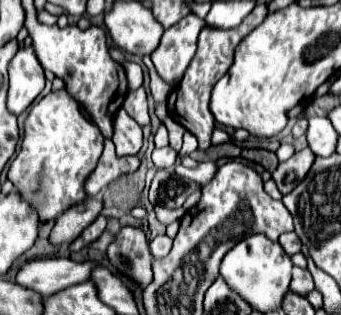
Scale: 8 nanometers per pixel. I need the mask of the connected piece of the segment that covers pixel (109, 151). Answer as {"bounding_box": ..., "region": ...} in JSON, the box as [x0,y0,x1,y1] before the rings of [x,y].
{"bounding_box":[85,138,141,198],"region":[[[105,138],[103,154],[99,158],[97,168],[91,172],[91,176],[85,182],[85,192],[91,198],[95,198],[97,194],[101,194],[119,176],[135,172],[139,168],[139,164],[141,164],[139,156],[117,156],[111,138]]]}

